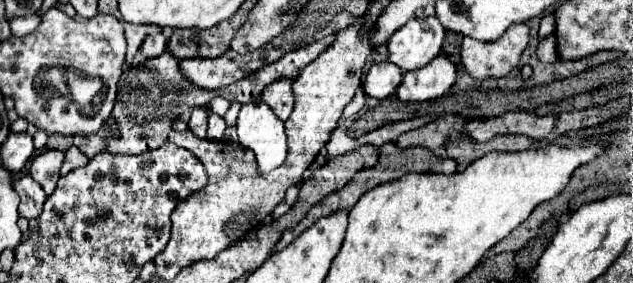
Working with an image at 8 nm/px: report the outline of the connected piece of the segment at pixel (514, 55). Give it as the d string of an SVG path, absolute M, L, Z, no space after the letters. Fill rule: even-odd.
M525 24L511 26L497 42L473 42L473 38L463 38L461 62L473 80L503 78L519 66L527 42L529 28Z

